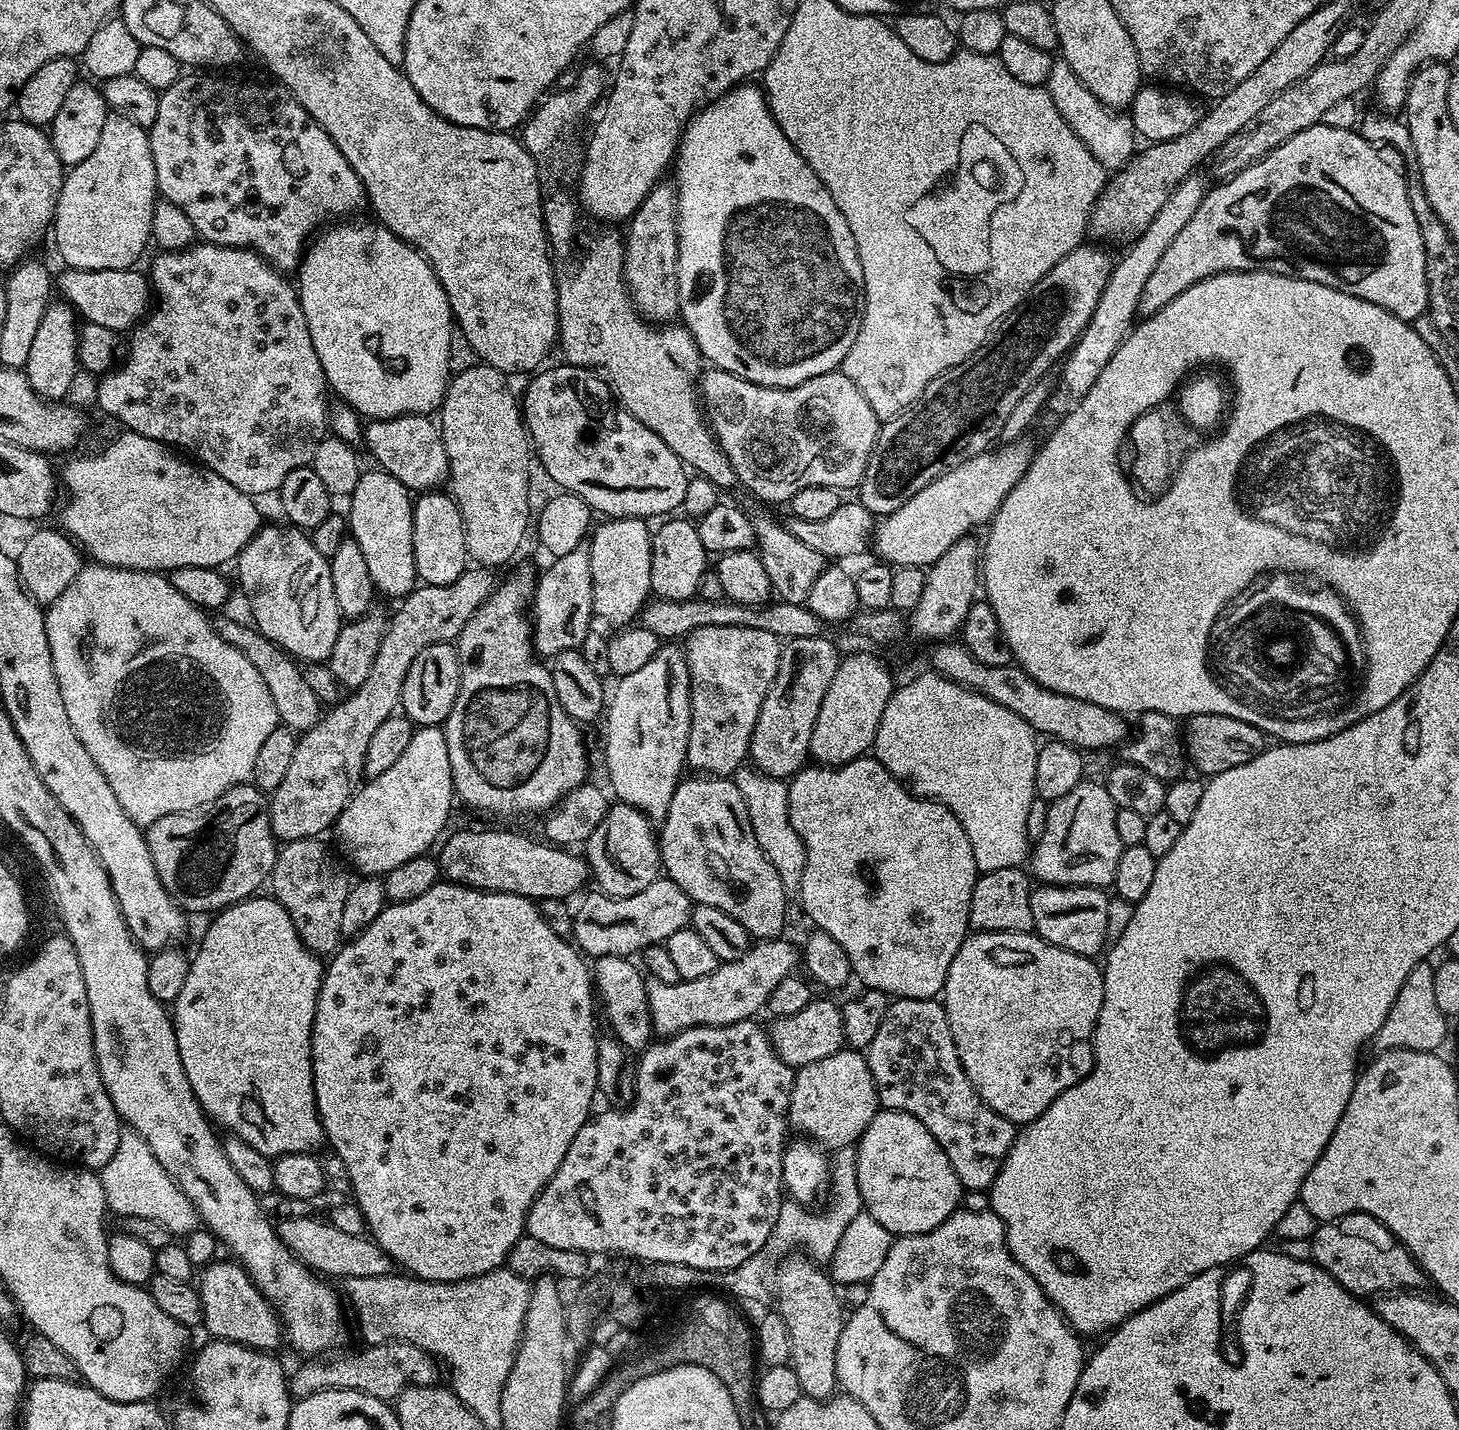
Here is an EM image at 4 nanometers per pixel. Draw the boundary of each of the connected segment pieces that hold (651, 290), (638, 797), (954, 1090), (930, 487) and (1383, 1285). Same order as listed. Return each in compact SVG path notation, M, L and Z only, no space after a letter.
M661 182L656 184L650 190L650 194L646 194L646 198L642 202L642 206L638 206L638 210L632 215L631 220L627 221L626 235L624 236L624 284L628 288L628 296L632 300L637 312L649 322L672 322L677 319L680 310L680 295L678 294L678 238L676 237L676 190L671 183Z
M664 646L660 651L646 662L646 666L641 666L639 670L634 670L634 674L626 674L615 681L616 693L611 693L610 699L606 704L606 720L608 716L608 737L604 740L604 760L608 763L608 780L612 783L610 792L615 799L622 804L634 806L642 814L646 814L648 819L653 822L662 822L666 818L666 810L670 806L670 798L674 798L674 790L679 786L682 773L685 771L688 762L688 739L690 738L690 674L686 666L686 658L683 651L676 646Z
M899 998L893 999L888 1005L888 1013L886 1018L882 1018L882 1026L878 1029L878 1035L874 1037L874 1042L870 1042L870 1046L866 1050L866 1059L868 1069L876 1083L876 1099L885 1109L894 1112L905 1112L914 1118L918 1118L918 1122L922 1122L922 1126L926 1126L926 1130L930 1130L930 1134L934 1134L934 1138L938 1142L938 1146L942 1146L942 1150L946 1154L946 1158L950 1158L950 1166L954 1166L954 1174L958 1174L960 1179L961 1189L972 1192L987 1193L991 1189L994 1178L998 1174L998 1170L1002 1166L1002 1162L1006 1158L1006 1154L1010 1150L1010 1146L1016 1141L1017 1125L1012 1124L1006 1118L1002 1118L989 1108L984 1100L974 1090L974 1086L970 1082L970 1078L966 1078L963 1066L960 1065L958 1058L958 1050L954 1046L954 1038L950 1034L950 1022L944 1013L944 1005L939 999L931 1000L902 1000Z
M1028 438L1015 440L1013 444L1001 443L993 450L966 458L958 466L944 472L934 482L922 486L910 502L898 506L890 515L875 525L871 547L881 561L893 566L918 566L927 569L954 542L971 533L979 524L987 525L999 510L1006 494L1026 474L1034 455L1034 444Z
M1351 1212L1339 1220L1321 1223L1312 1235L1311 1244L1312 1263L1326 1270L1330 1278L1337 1280L1353 1296L1369 1298L1397 1290L1416 1290L1426 1280L1413 1256L1397 1242L1396 1235L1370 1214Z

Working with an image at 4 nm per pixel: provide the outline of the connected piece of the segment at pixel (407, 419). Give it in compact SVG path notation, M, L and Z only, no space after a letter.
M396 416L392 420L372 420L363 433L363 443L368 443L372 456L377 460L379 467L388 472L402 486L408 488L409 493L423 494L429 490L436 490L441 487L440 483L448 480L448 459L446 458L446 446L440 437L440 429L435 419L423 416Z

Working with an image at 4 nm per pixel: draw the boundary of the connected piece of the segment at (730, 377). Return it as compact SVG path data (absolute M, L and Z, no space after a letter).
M709 367L698 381L698 395L703 411L706 413L708 427L715 434L726 458L730 458L730 466L734 466L737 481L741 485L745 484L758 499L765 500L768 504L787 505L794 498L794 494L798 494L798 490L806 490L806 486L830 486L841 490L855 489L861 478L864 477L864 471L868 465L872 447L876 445L876 436L880 432L882 423L880 417L874 414L870 402L866 402L866 394L862 394L862 390L858 390L858 386L854 386L854 382L850 382L850 378L846 378L846 374L842 370L818 374L793 388L771 388L770 386L758 386L754 382L746 382L746 378L738 378L734 373L721 368Z

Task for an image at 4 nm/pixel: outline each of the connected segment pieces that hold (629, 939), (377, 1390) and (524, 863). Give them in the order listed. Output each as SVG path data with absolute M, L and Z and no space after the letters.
M661 878L646 890L626 898L606 896L599 890L575 906L570 929L575 947L585 957L627 956L643 953L649 944L664 944L678 930L689 927L694 901L673 880Z
M385 1340L383 1344L364 1346L361 1349L361 1352L337 1351L332 1354L337 1356L329 1355L324 1358L329 1360L305 1359L304 1365L290 1376L290 1391L293 1397L318 1394L324 1388L353 1388L379 1400L392 1402L414 1384L434 1384L441 1379L441 1365L436 1357L418 1346L407 1344L404 1340Z
M492 828L489 832L456 832L448 841L445 839L443 841L444 849L438 853L438 863L439 871L442 873L443 879L445 881L451 882L453 884L464 884L467 888L480 888L484 892L509 892L510 894L518 894L519 896L524 896L528 900L535 900L537 902L543 902L543 900L548 900L547 902L564 902L567 901L567 896L572 896L584 883L589 883L590 873L588 871L588 866L583 855L577 854L575 856L575 851L569 850L564 846L553 846L551 843L545 842L543 839L538 838L538 840L531 840L528 836L523 836L520 832L503 832L500 828Z

